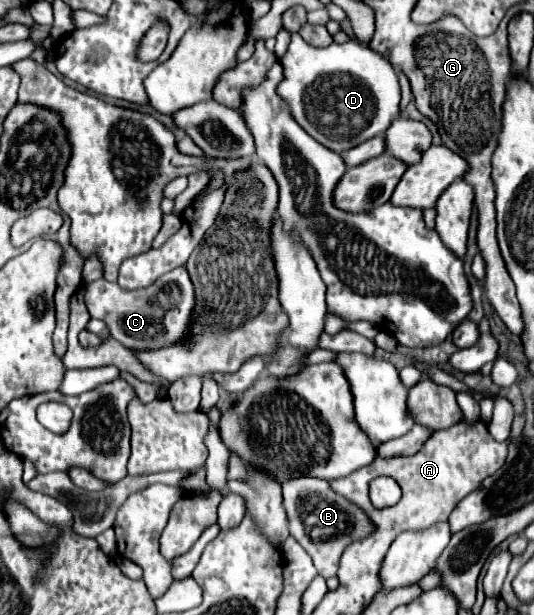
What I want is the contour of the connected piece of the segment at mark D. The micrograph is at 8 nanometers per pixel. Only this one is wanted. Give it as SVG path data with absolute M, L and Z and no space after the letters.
M294 32L288 52L280 62L284 66L284 80L278 86L280 96L290 104L296 122L314 140L334 152L344 152L346 148L354 148L370 140L372 136L382 134L390 126L390 120L400 114L400 86L392 64L384 56L380 56L378 52L374 54L372 48L362 46L356 40L350 40L346 44L334 42L328 48L314 48L306 44L298 32Z

